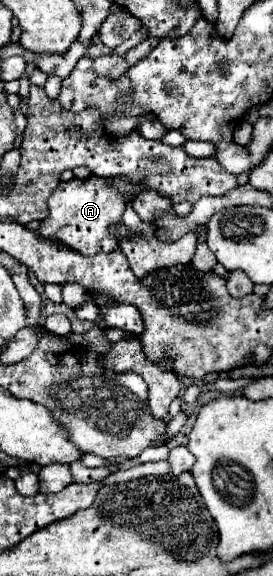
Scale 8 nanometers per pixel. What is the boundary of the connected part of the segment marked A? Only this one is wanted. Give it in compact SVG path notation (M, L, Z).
M96 176L90 178L72 178L68 182L60 182L58 188L48 198L50 216L42 222L42 228L38 230L40 236L56 238L64 246L78 250L80 254L100 254L100 252L112 252L118 250L118 238L112 236L112 226L122 220L122 214L126 210L126 204L136 198L140 190L146 190L148 184L144 180L132 182L126 176Z

